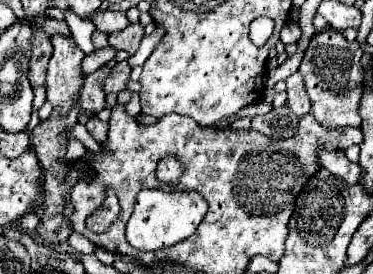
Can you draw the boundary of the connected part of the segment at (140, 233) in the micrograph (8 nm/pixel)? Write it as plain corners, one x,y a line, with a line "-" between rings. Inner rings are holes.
141,190
137,194
133,216
127,222
127,242
143,252
161,250
189,238
207,214
207,200
199,192

